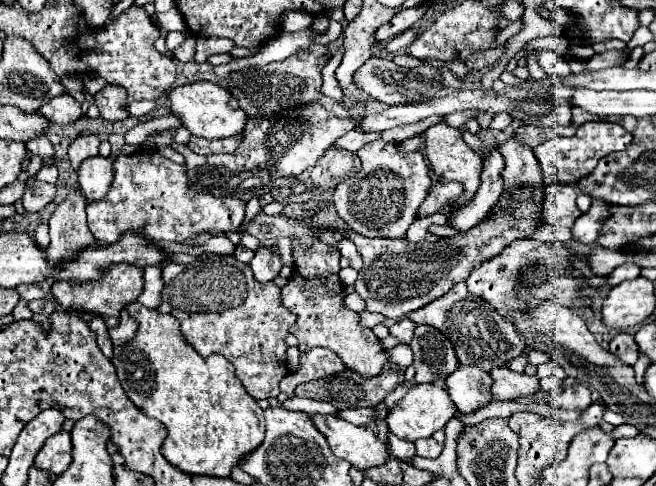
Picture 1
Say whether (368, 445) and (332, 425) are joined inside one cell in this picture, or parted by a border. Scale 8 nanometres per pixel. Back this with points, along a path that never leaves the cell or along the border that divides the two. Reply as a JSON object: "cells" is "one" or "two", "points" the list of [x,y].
{"cells":"one","points":[[350,433]]}

